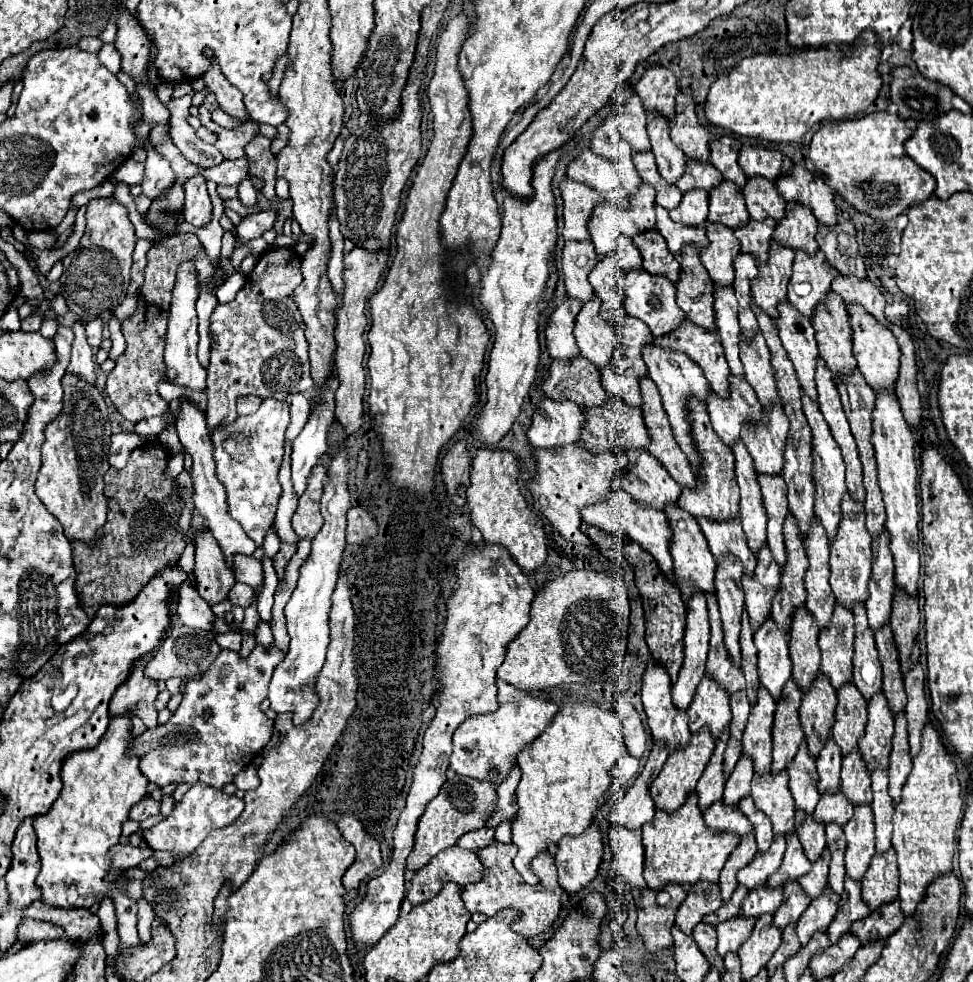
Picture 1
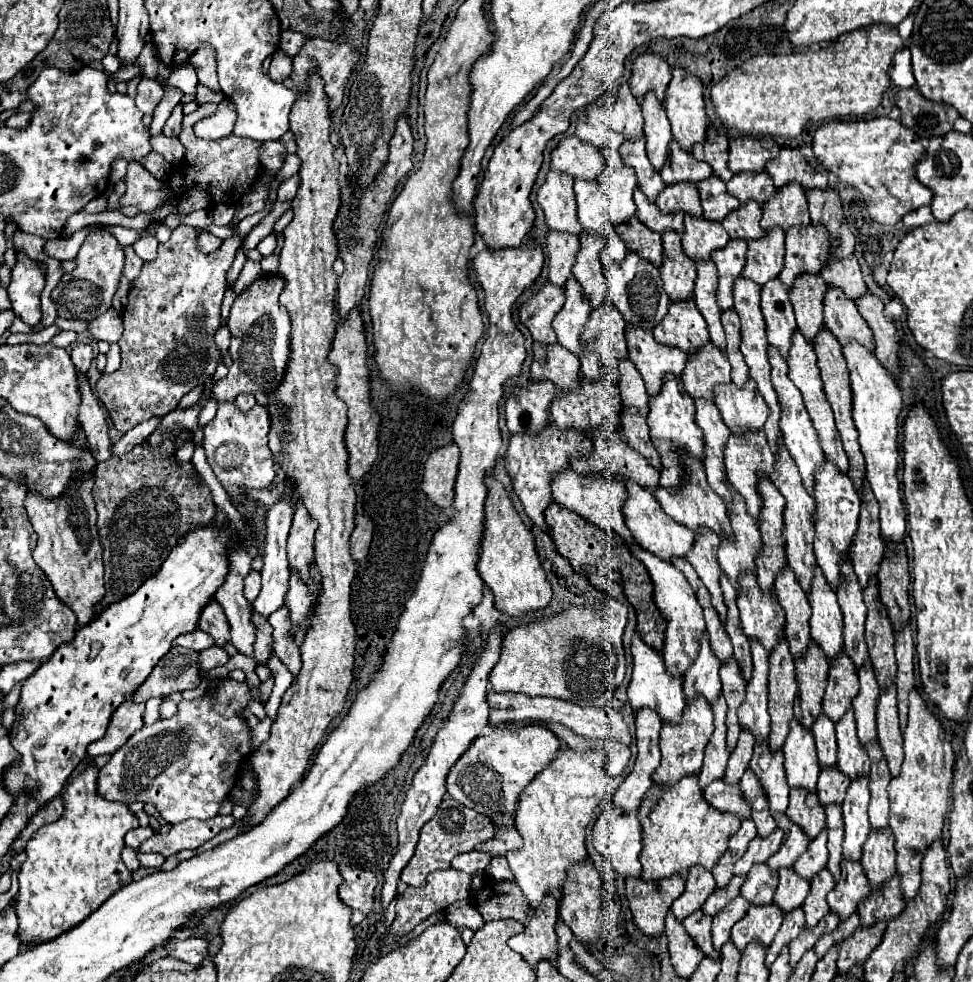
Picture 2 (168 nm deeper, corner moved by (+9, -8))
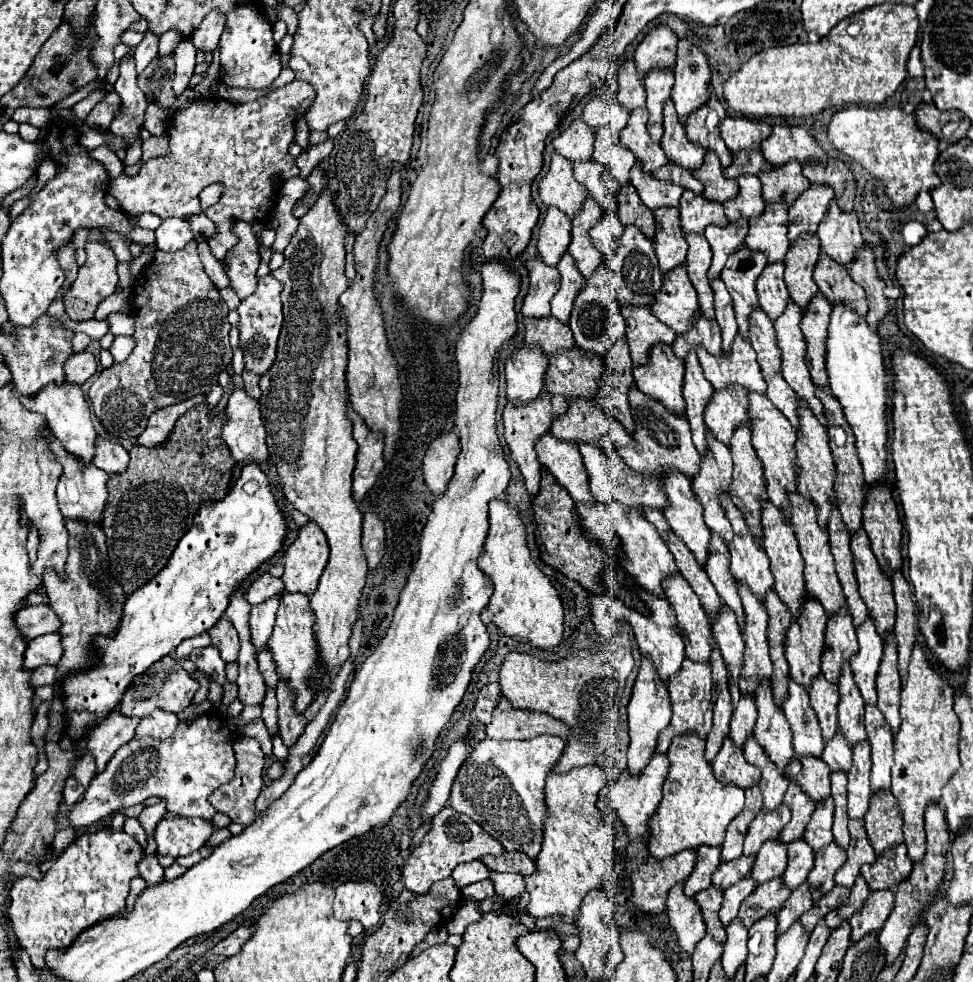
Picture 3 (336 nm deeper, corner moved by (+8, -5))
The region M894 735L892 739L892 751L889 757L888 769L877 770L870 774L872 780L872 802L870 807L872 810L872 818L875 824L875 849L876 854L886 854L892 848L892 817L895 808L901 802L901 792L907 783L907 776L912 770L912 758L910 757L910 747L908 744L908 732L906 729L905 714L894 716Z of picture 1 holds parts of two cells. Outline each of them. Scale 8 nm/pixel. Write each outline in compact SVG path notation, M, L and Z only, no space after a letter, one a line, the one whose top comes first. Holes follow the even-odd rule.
M905 714L894 716L894 735L892 739L892 751L888 763L888 795L891 796L894 808L901 802L901 792L907 783L907 776L912 770L912 758L908 744L908 732L906 729Z
M877 770L870 774L872 780L872 818L875 824L876 854L886 854L892 848L892 817L895 811L891 796L888 795L887 770Z

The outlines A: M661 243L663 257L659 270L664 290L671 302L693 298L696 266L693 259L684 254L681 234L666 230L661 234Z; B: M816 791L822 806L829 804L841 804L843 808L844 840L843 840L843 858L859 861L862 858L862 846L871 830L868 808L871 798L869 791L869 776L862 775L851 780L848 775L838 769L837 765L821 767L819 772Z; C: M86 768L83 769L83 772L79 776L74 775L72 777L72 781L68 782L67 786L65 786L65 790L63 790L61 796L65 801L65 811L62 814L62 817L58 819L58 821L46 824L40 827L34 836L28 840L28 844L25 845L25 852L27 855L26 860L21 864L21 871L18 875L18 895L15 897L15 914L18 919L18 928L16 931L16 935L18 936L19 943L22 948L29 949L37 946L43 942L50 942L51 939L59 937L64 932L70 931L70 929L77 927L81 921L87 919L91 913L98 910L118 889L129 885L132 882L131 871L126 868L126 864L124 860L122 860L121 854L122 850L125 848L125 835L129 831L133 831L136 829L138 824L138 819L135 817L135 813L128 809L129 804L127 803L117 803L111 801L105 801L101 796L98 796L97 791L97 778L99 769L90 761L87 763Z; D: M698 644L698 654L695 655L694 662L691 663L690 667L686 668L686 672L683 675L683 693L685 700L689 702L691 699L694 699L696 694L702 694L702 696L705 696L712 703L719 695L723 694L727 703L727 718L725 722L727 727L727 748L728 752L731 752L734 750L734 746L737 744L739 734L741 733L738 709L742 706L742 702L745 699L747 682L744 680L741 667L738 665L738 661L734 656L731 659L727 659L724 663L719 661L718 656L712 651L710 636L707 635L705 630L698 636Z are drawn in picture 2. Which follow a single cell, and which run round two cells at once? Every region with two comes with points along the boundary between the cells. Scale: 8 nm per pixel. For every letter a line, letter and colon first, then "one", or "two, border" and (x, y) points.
A: one
B: two, border (851, 780), (845, 790), (842, 803)
C: one
D: two, border (721, 663), (718, 667), (721, 693)

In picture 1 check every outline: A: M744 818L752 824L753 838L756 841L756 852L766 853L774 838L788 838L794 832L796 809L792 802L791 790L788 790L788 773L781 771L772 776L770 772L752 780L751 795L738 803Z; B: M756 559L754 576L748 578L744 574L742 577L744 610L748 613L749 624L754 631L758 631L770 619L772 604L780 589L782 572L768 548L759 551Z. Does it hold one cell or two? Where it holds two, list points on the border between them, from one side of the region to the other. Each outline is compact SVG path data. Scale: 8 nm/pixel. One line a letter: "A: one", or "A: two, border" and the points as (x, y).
A: two, border (750, 795), (753, 805), (770, 821), (771, 833), (774, 837)
B: one

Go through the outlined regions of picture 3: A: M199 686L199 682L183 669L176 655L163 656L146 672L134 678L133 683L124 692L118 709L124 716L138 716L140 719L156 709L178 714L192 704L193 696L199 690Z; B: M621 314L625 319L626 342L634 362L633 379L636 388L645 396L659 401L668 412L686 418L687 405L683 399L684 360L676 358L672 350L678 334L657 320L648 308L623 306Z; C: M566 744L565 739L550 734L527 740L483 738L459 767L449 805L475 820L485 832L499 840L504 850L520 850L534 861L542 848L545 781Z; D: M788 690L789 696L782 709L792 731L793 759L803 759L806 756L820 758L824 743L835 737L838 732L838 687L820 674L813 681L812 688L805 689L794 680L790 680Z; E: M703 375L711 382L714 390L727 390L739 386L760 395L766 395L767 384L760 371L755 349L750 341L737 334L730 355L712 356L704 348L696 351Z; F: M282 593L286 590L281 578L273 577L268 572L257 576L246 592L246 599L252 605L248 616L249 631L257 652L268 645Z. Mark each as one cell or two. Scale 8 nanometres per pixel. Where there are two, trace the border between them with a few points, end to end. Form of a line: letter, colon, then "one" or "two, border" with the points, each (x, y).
A: one
B: two, border (671, 347), (661, 343), (656, 344), (650, 350), (650, 359), (646, 363), (634, 364)
C: one
D: two, border (808, 689), (810, 706), (816, 716), (824, 742)
E: one
F: two, border (281, 595), (276, 594), (252, 606)

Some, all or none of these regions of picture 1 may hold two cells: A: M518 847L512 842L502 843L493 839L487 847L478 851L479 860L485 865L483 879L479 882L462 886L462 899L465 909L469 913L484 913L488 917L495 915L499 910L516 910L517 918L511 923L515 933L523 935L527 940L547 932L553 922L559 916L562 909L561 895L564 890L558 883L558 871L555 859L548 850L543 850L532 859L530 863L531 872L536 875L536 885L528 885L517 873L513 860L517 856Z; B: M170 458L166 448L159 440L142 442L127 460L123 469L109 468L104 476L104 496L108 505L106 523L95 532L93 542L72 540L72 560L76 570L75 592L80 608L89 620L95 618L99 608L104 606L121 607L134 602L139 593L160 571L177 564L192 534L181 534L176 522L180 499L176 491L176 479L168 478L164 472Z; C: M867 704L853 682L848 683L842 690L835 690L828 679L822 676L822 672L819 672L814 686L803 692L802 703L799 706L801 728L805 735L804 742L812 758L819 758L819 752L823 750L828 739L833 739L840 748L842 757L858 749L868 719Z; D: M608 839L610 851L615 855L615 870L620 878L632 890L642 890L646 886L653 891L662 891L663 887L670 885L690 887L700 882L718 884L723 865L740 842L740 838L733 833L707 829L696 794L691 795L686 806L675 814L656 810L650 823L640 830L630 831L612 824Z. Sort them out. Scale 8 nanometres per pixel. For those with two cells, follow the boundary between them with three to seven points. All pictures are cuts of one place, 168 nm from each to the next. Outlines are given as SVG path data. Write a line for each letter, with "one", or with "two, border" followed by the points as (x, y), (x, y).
A: one
B: one
C: two, border (837, 690), (837, 701), (834, 708), (834, 721), (830, 729), (830, 738)
D: two, border (641, 830), (643, 847), (642, 877), (646, 885)

